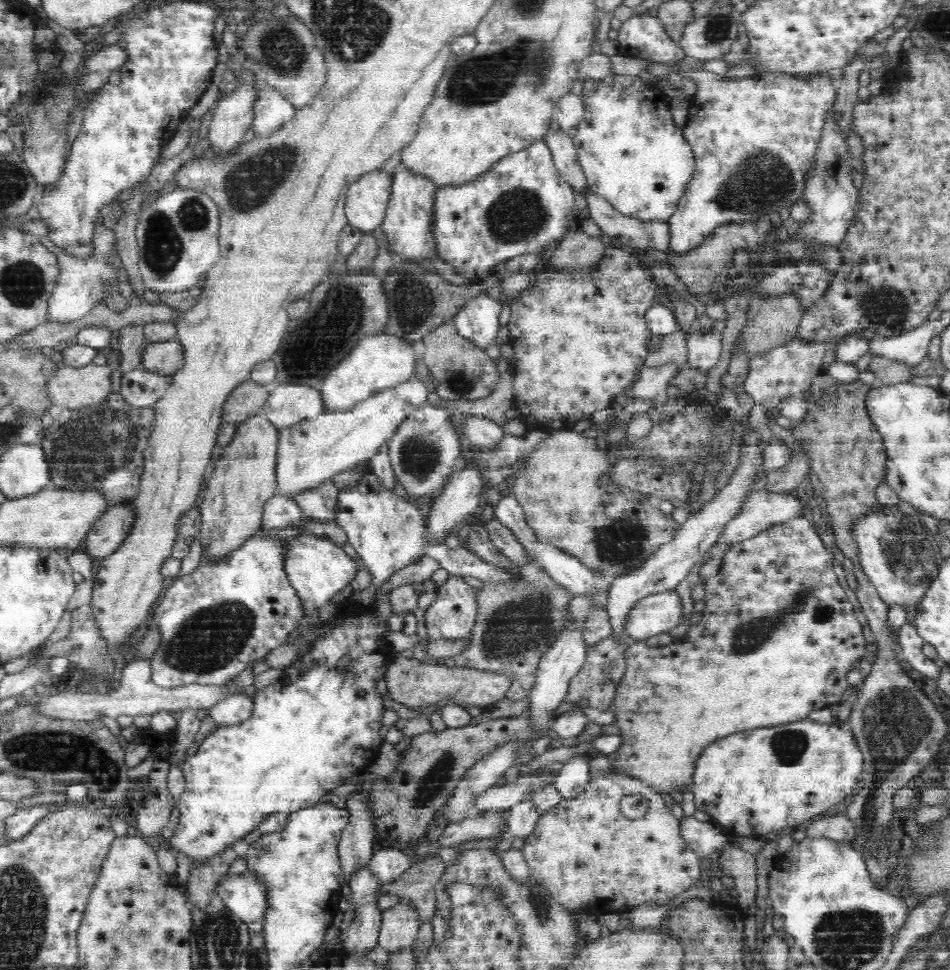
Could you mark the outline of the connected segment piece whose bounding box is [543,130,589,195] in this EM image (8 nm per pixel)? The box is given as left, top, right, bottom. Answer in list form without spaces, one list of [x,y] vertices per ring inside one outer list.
[[[550,131],[543,137],[552,155],[552,160],[558,172],[567,184],[573,187],[575,193],[585,195],[589,190],[586,175],[579,163],[576,147],[572,137],[567,132]]]

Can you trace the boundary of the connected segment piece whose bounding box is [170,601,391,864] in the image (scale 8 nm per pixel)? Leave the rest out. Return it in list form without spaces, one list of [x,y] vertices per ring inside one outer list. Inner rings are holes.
[[[348,601],[341,605],[338,605],[338,612],[330,620],[323,621],[319,624],[318,628],[312,628],[316,626],[315,618],[310,620],[308,628],[313,631],[313,636],[318,635],[318,640],[312,645],[310,650],[304,652],[304,656],[299,658],[294,664],[288,666],[283,671],[283,675],[276,680],[276,682],[265,686],[263,689],[258,690],[256,695],[252,696],[252,702],[254,703],[254,709],[248,720],[244,720],[236,726],[221,726],[218,727],[211,734],[207,735],[196,753],[189,756],[182,764],[181,769],[186,777],[186,788],[184,794],[182,794],[180,800],[178,800],[176,806],[180,810],[180,824],[178,828],[173,831],[172,838],[170,838],[170,844],[176,848],[176,852],[188,856],[193,863],[201,864],[204,860],[211,860],[214,856],[230,849],[230,846],[236,842],[236,840],[242,840],[246,834],[250,834],[252,830],[256,829],[256,826],[270,814],[284,812],[294,813],[300,811],[302,808],[310,808],[310,806],[316,806],[322,800],[324,794],[334,790],[337,786],[346,783],[352,776],[357,773],[365,771],[365,769],[374,762],[376,753],[380,746],[384,743],[384,738],[380,737],[378,731],[384,725],[382,725],[382,712],[384,709],[384,701],[382,697],[378,695],[376,691],[376,680],[383,678],[386,674],[387,668],[385,665],[387,661],[384,656],[379,653],[379,650],[384,648],[387,644],[386,636],[389,631],[387,621],[376,620],[376,609],[373,607],[362,607],[361,605],[353,605]]]

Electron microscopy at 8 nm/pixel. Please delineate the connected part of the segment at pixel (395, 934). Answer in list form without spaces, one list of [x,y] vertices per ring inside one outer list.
[[[400,901],[381,914],[380,946],[389,954],[414,946],[420,925],[421,919],[415,906]]]

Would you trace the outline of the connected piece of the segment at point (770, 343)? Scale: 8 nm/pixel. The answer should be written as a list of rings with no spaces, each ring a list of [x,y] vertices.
[[[755,294],[750,297],[748,306],[748,316],[742,332],[742,348],[745,348],[749,357],[764,355],[764,352],[779,348],[788,343],[788,340],[797,338],[797,329],[799,328],[803,312],[800,308],[800,301],[793,294],[780,294],[780,296],[761,296]]]

